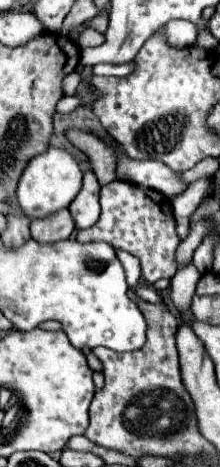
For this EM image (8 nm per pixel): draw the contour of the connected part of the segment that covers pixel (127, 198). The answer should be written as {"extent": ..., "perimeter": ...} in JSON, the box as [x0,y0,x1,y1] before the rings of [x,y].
{"extent":[76,181,176,285],"perimeter":[[[114,181],[102,187],[100,191],[100,205],[102,213],[96,225],[78,231],[76,239],[82,243],[90,241],[106,241],[116,249],[128,251],[140,259],[142,279],[152,285],[162,277],[174,277],[176,273],[176,223],[170,209],[170,201],[150,189],[138,187],[128,181]]]}

